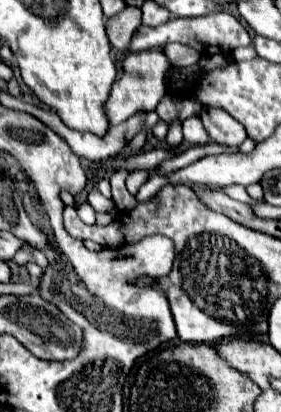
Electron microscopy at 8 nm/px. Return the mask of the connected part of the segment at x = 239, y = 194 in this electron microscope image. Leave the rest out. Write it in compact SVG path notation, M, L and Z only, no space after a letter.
M229 186L229 188L223 188L223 192L225 192L229 198L235 198L235 200L245 202L245 204L253 205L259 202L265 202L263 199L251 200L251 198L249 198L249 194L245 192L245 188L243 188L243 186Z

